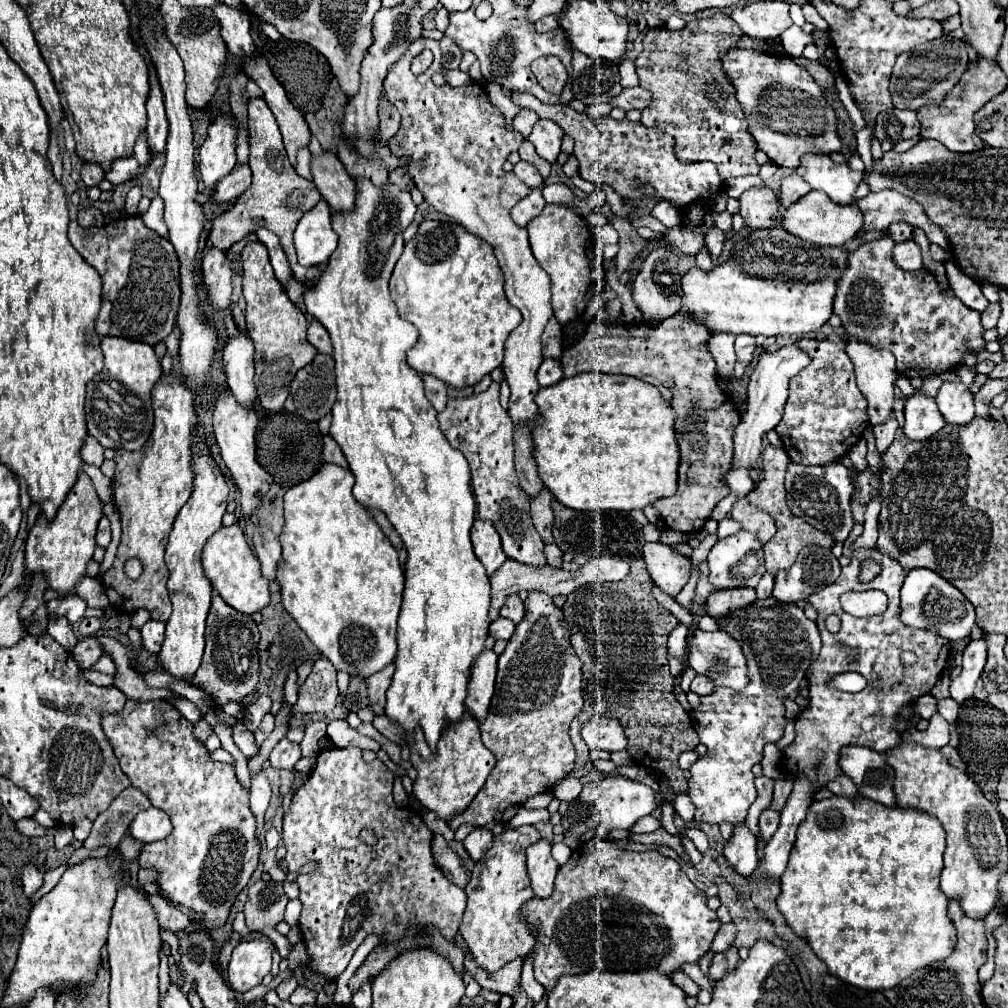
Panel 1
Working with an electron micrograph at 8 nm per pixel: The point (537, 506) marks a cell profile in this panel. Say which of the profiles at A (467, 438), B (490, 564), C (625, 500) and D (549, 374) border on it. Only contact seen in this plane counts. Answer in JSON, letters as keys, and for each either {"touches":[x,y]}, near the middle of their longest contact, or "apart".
{"A":{"touches":[533,524]},"B":"apart","C":{"touches":[549,491]},"D":"apart"}

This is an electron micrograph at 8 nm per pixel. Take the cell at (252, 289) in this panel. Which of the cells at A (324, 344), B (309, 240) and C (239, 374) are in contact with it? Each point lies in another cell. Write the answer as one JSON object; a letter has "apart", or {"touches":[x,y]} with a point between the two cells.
{"A":{"touches":[307,340]},"B":"apart","C":{"touches":[253,364]}}

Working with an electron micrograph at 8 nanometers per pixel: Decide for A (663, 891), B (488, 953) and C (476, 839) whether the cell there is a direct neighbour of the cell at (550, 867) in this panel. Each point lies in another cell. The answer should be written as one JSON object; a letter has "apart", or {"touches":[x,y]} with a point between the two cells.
{"A":{"touches":[553,888]},"B":{"touches":[526,866]},"C":"apart"}

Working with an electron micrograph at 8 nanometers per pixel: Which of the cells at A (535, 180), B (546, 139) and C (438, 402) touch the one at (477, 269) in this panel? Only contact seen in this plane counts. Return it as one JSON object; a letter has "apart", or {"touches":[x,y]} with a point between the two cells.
{"A":"apart","B":"apart","C":{"touches":[436,379]}}

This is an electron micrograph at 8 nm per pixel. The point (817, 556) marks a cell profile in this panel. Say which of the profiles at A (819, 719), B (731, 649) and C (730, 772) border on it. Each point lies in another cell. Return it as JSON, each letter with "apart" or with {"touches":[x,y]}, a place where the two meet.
{"A":{"touches":[827,584]},"B":"apart","C":{"touches":[781,600]}}

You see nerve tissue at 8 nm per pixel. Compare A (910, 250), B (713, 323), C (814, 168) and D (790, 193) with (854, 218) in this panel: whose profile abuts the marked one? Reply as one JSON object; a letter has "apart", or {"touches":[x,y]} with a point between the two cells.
{"A":"apart","B":{"touches":[809,240]},"C":{"touches":[830,197]},"D":{"touches":[799,198]}}

